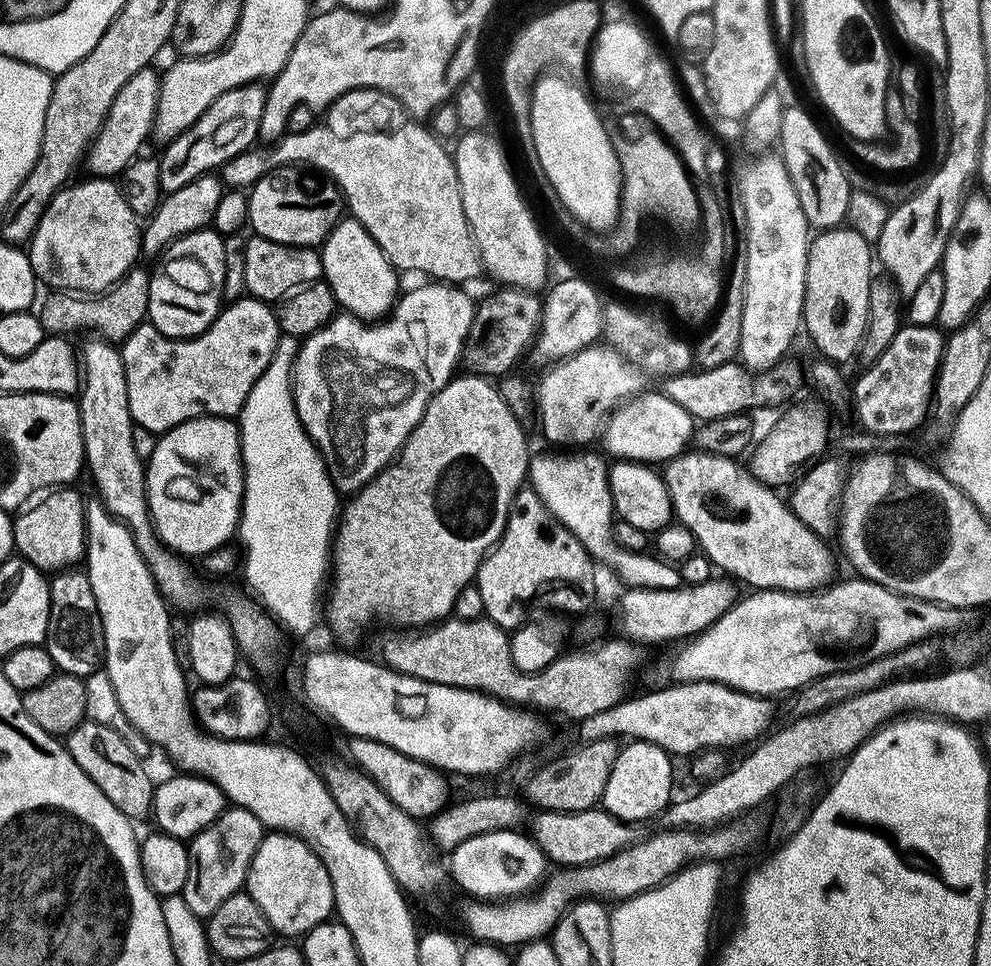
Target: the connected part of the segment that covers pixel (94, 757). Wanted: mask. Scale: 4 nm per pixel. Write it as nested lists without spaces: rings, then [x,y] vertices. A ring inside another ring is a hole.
[[[91,722],[78,726],[78,730],[66,737],[67,750],[83,772],[129,820],[140,822],[152,813],[156,784],[132,748],[132,743],[131,739],[116,733],[110,726]]]

